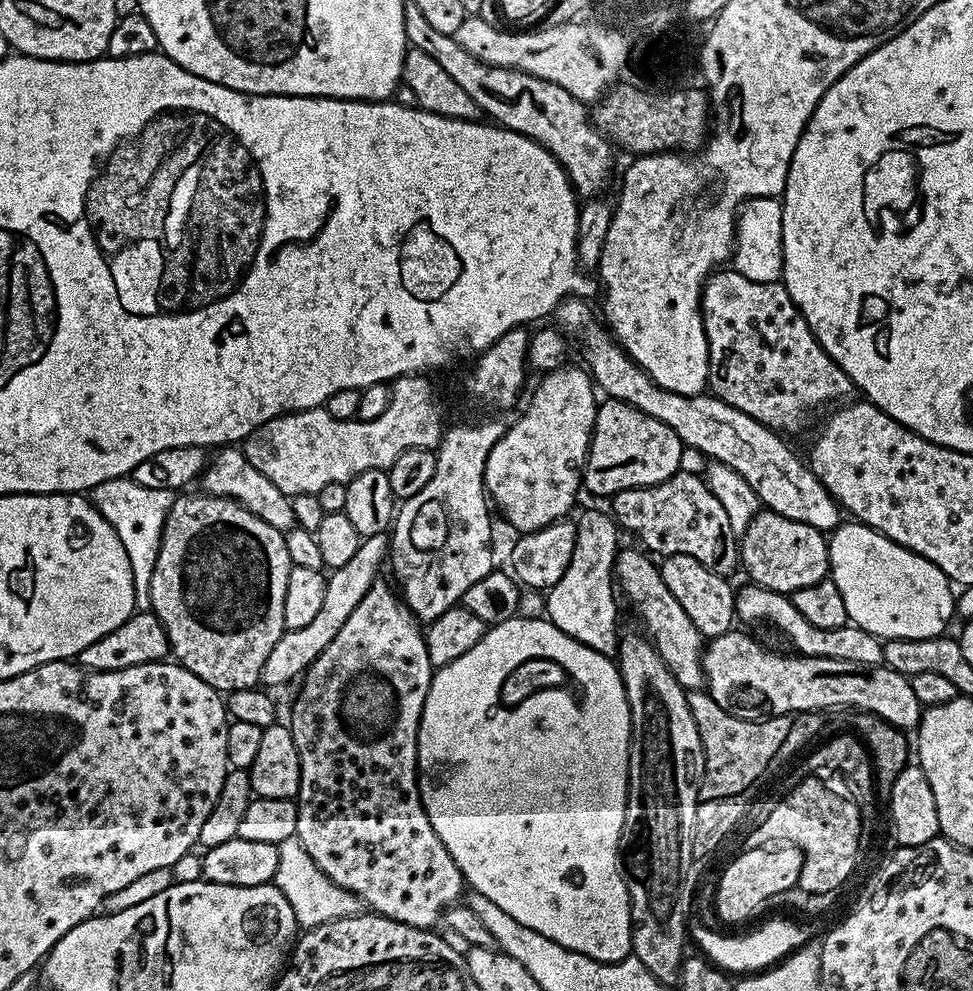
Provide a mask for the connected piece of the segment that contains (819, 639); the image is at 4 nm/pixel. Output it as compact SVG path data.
M748 582L745 588L735 593L736 616L739 619L752 620L751 622L767 622L773 624L782 634L786 634L789 645L801 656L821 656L822 658L838 658L846 662L859 664L884 663L884 645L881 637L870 634L866 630L857 628L849 622L838 630L818 630L794 610L791 599L787 595L775 592L772 589L761 588L759 585Z

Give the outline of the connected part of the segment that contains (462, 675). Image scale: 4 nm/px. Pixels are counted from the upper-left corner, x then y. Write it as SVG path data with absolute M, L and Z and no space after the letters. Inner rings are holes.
M513 618L489 627L485 631L483 638L478 642L478 646L474 646L474 650L466 650L466 654L462 654L462 658L454 658L454 662L450 662L446 667L435 669L432 685L426 694L426 702L424 703L422 718L420 719L420 729L418 730L416 771L420 778L422 806L430 818L430 826L434 826L434 834L438 834L438 838L442 838L442 846L446 846L450 858L454 858L454 862L459 866L467 887L471 891L480 892L486 898L490 898L490 902L494 902L494 906L506 910L506 914L510 914L510 918L514 918L517 922L522 922L522 926L530 926L530 930L538 930L538 934L546 934L546 938L550 938L550 942L558 942L558 946L566 946L566 950L574 950L578 954L586 954L603 964L617 964L619 960L625 960L632 950L632 907L628 901L626 882L620 873L620 858L622 855L620 850L620 835L622 834L622 822L624 821L626 802L628 801L628 744L632 741L632 723L630 722L630 706L626 698L626 690L620 677L619 667L609 657L598 654L594 650L582 646L574 638L562 634L562 630L558 630L558 626L554 626L552 621L547 618L541 618L541 620L520 619ZM539 660L540 669L537 670L535 676L532 673L532 667ZM515 676L520 676L516 680L517 686L524 688L524 693L517 700L515 692L516 684L512 681Z

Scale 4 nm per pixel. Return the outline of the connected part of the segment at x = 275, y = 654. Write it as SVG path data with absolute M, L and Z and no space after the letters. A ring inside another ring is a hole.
M387 535L365 536L360 541L358 554L354 554L350 562L331 569L327 577L326 594L322 597L322 606L316 617L306 626L287 629L284 636L278 638L274 650L270 650L270 658L266 658L266 666L262 666L260 675L265 685L288 684L295 676L296 679L303 677L310 665L318 658L318 654L322 654L322 650L326 650L326 646L334 642L334 634L338 634L338 630L342 630L342 622L346 622L346 618L354 614L354 606L358 606L358 602L366 598L366 590L374 586L374 582L381 575L380 567L383 564L385 567L389 556L390 540Z

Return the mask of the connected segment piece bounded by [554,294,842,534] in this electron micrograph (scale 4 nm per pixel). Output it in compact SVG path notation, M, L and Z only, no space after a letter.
M575 294L567 296L556 307L554 324L561 336L571 343L573 340L584 351L583 363L595 387L605 397L626 402L632 408L658 418L658 422L666 422L666 426L678 434L685 447L702 452L709 461L730 466L730 470L746 478L750 490L754 490L765 509L777 512L783 518L793 519L794 522L806 522L806 526L814 526L825 534L840 527L840 505L828 493L826 486L822 486L807 463L801 457L800 460L796 457L795 450L784 441L787 439L781 433L755 420L750 412L743 412L722 402L717 396L683 396L655 384L601 323L597 313L596 316L592 313L588 302Z

